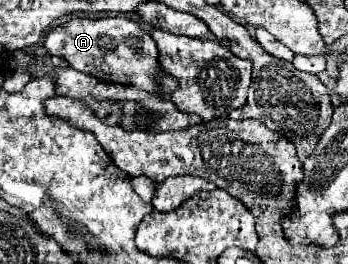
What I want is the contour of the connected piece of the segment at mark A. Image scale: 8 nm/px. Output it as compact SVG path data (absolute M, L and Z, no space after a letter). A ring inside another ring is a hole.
M74 17L58 27L54 27L46 39L44 47L50 55L58 55L68 61L68 65L86 75L94 75L108 83L134 85L144 91L162 91L170 95L176 87L176 81L158 67L158 51L154 39L138 23L126 17ZM156 75L156 79L154 79Z

